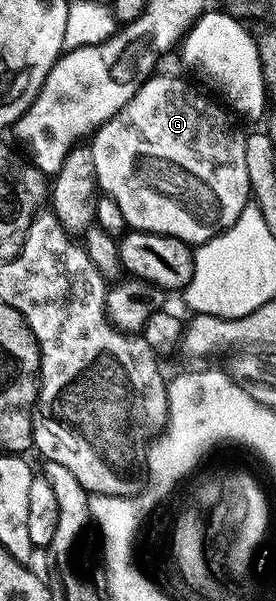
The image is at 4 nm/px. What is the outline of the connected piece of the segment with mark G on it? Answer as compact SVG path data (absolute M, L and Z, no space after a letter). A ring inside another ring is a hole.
M153 73L144 80L144 84L134 93L134 97L119 113L110 117L101 127L97 127L90 139L92 156L94 157L94 173L96 174L96 186L103 194L110 198L122 209L122 217L126 217L129 228L133 231L146 231L150 235L169 235L175 239L181 239L189 245L199 245L213 239L215 235L222 234L226 229L238 221L242 209L250 201L250 173L246 165L246 139L245 132L240 132L232 124L233 116L227 110L223 111L212 99L207 99L200 91L195 91L184 79L176 75L159 75Z

